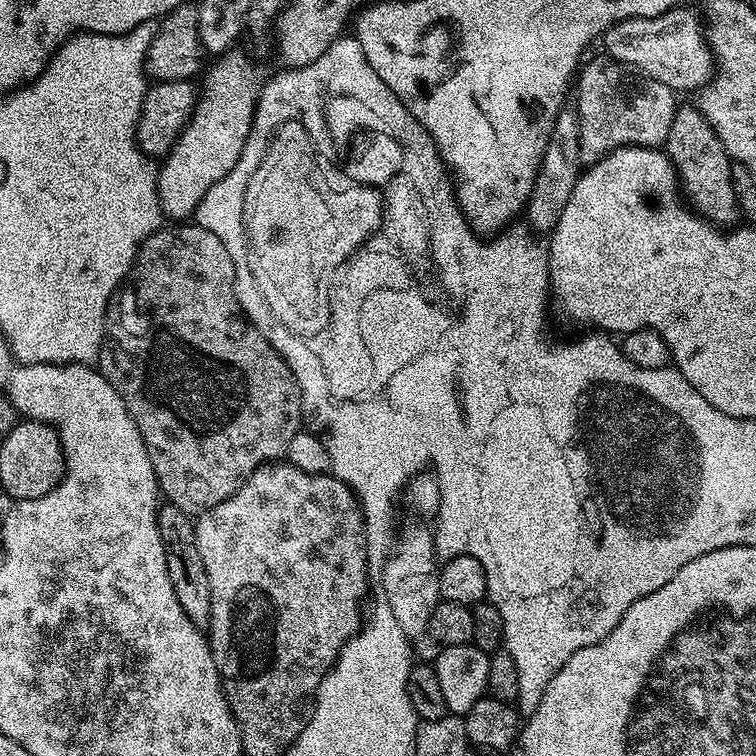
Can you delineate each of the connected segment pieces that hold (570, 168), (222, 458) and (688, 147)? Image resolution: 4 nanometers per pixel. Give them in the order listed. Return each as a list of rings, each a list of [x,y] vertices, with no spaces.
[[[561,110],[556,115],[556,121],[552,123],[552,133],[546,142],[546,150],[542,154],[542,162],[538,166],[538,174],[534,178],[534,186],[530,190],[526,205],[526,224],[533,233],[551,233],[558,218],[562,218],[562,210],[566,210],[570,190],[574,190],[576,180],[580,176],[582,165],[577,124],[578,118],[572,110]]]
[[[176,222],[168,227],[172,228],[161,226],[145,238],[140,251],[136,253],[136,263],[133,264],[131,272],[108,302],[98,370],[106,378],[106,382],[110,382],[114,390],[118,390],[130,418],[134,418],[142,434],[142,442],[150,454],[150,462],[154,466],[156,475],[156,486],[162,493],[163,499],[195,518],[200,513],[218,506],[218,502],[233,496],[248,481],[248,476],[260,468],[260,465],[279,461],[287,453],[290,438],[294,438],[294,434],[302,430],[302,417],[306,412],[306,404],[296,381],[297,373],[284,361],[283,356],[276,353],[271,342],[254,328],[250,320],[244,316],[243,310],[239,308],[238,298],[235,296],[234,263],[230,260],[221,239],[195,222]]]
[[[681,103],[677,107],[674,120],[670,122],[670,134],[664,139],[662,148],[676,169],[678,187],[691,211],[721,230],[741,223],[740,207],[734,198],[733,161],[729,160],[722,142],[718,142],[718,134],[714,134],[695,103]]]

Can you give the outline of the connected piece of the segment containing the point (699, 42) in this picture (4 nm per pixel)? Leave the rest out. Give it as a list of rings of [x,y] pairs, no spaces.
[[[683,6],[671,8],[669,12],[663,12],[657,16],[643,16],[642,18],[630,18],[610,26],[602,37],[602,43],[609,57],[617,64],[627,66],[635,70],[641,77],[662,82],[666,87],[677,94],[683,92],[695,93],[704,87],[712,78],[714,61],[712,51],[708,48],[705,29],[702,27],[702,20],[699,15],[687,12]]]

